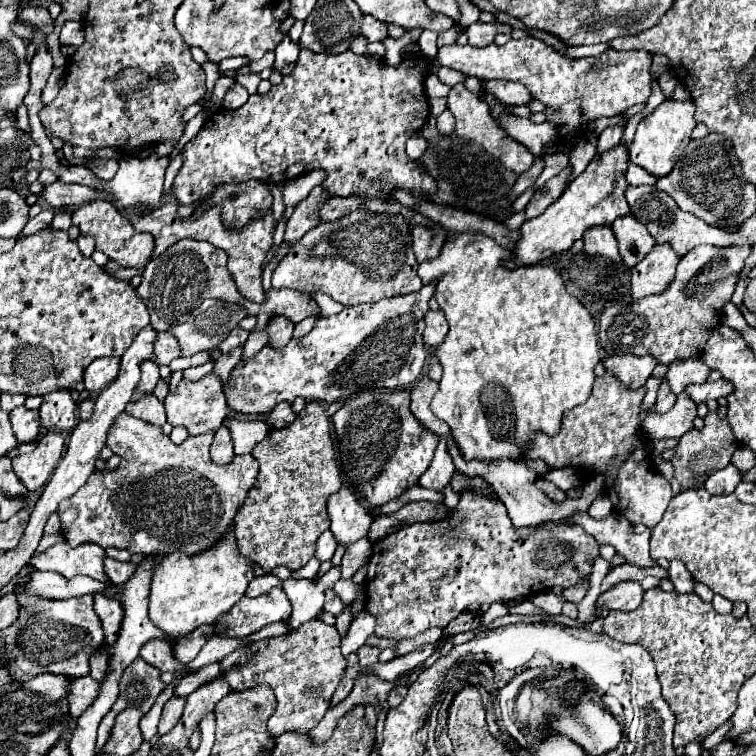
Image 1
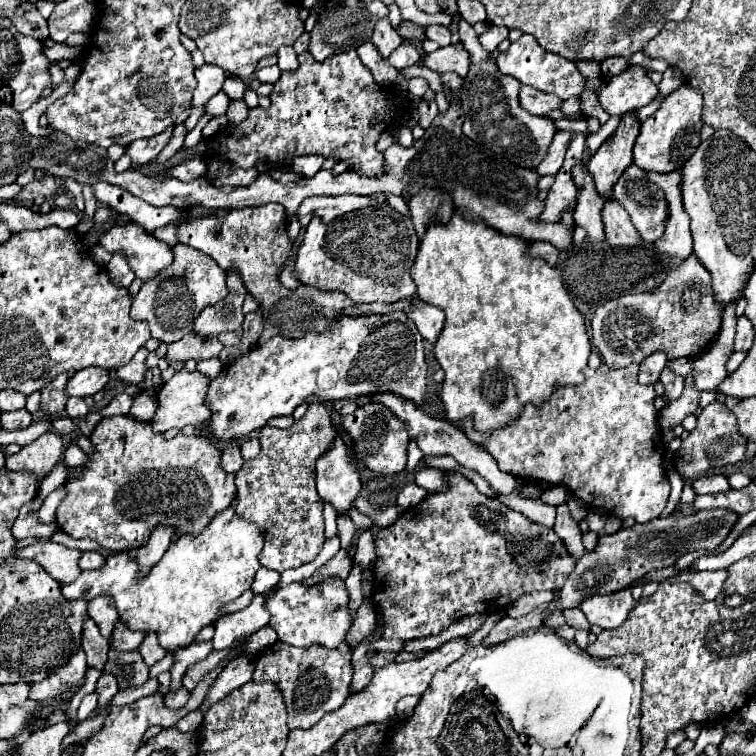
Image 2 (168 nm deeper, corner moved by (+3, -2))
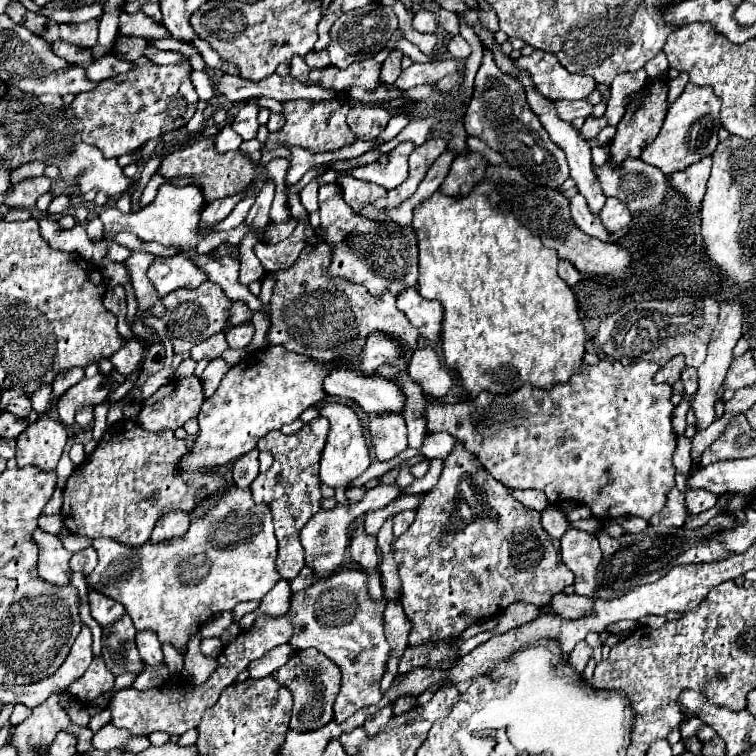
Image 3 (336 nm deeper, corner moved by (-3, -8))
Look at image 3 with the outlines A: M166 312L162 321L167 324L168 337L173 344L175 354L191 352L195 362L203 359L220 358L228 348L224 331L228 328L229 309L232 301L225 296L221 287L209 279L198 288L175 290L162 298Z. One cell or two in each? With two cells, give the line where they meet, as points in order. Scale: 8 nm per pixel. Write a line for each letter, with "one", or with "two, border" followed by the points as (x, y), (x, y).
A: two, border (223, 332), (219, 331), (200, 341), (190, 351)

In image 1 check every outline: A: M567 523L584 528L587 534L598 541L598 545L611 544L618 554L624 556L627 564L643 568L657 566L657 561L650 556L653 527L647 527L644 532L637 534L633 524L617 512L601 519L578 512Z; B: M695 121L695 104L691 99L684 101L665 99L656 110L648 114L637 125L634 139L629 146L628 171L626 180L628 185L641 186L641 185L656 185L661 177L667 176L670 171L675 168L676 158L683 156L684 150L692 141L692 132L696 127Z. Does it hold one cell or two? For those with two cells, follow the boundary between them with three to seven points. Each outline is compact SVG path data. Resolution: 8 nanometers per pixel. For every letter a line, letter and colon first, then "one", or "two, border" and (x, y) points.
A: one
B: two, border (630, 161), (637, 163), (658, 179)

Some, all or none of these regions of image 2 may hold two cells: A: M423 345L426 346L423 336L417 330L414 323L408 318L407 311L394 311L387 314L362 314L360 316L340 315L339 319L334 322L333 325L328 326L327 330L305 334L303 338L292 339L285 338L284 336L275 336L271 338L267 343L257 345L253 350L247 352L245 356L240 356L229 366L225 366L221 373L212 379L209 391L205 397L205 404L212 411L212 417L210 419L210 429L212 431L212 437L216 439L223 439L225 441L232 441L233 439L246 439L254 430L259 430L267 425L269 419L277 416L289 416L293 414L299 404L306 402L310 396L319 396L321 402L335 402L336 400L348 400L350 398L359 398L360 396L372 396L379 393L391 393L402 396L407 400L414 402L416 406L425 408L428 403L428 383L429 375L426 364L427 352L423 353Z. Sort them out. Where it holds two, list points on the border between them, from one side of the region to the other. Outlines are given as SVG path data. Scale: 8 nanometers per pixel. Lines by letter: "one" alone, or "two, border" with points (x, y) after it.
A: one

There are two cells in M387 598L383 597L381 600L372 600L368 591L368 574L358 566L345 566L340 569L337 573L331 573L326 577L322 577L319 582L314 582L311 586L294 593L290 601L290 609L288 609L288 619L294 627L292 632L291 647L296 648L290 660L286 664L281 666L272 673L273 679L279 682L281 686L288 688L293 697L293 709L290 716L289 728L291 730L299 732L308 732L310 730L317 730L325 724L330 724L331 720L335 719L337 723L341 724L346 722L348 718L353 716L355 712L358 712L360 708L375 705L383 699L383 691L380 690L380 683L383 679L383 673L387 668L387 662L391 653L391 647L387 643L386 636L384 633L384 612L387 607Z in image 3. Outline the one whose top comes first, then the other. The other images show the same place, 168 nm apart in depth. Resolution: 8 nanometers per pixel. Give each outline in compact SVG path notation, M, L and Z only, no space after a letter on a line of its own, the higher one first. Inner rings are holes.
M345 566L337 573L294 593L288 619L294 627L291 647L298 650L316 648L337 664L342 685L334 702L334 719L341 724L360 708L375 705L383 699L380 683L391 653L384 633L387 598L372 600L368 591L368 574L358 566Z
M316 648L296 651L286 664L272 673L272 677L292 694L294 703L289 723L291 730L317 730L334 719L334 702L342 685L341 670Z

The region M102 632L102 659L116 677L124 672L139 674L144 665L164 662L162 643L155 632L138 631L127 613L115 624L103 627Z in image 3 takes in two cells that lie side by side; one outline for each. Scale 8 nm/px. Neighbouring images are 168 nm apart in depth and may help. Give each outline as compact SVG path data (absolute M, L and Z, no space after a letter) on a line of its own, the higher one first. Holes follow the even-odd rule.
M126 613L115 624L103 627L102 632L102 659L110 672L116 677L124 672L139 674L144 669L144 662L135 645L138 630L131 617Z
M152 630L138 631L135 634L135 645L137 645L144 665L161 665L164 662L161 644Z

